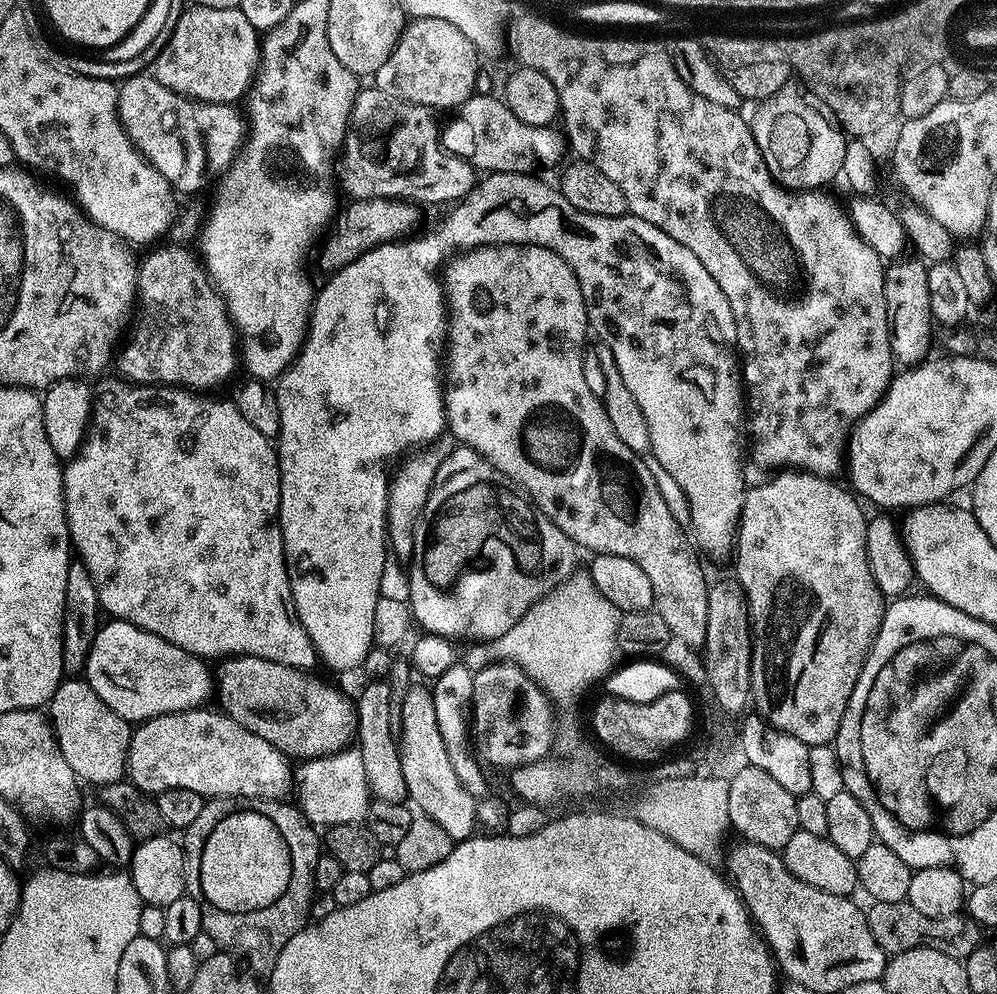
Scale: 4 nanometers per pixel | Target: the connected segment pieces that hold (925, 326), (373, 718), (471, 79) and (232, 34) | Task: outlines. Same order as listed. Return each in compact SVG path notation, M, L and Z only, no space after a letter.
M896 264L887 269L884 297L888 302L892 358L900 366L919 366L929 359L934 321L930 310L928 273L918 264Z
M383 679L369 681L359 700L357 698L356 744L369 793L378 800L403 803L407 799L408 787L401 768L399 745L394 731L394 700L392 704L392 690L388 682Z
M441 18L413 19L400 34L390 58L374 74L375 87L433 110L459 109L477 91L478 53L466 34Z
M189 6L178 16L163 41L164 49L157 54L150 69L154 79L177 96L186 96L189 100L206 104L232 104L240 95L241 99L249 91L258 64L258 33L254 26L250 26L250 22L246 22L246 14L242 14L240 7L213 10L211 6Z

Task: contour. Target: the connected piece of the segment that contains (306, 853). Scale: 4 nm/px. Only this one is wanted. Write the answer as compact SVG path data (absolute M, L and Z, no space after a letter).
M214 796L205 799L202 810L198 813L198 818L194 818L194 822L190 822L190 826L182 829L182 847L185 853L199 854L206 846L206 842L210 838L210 834L214 834L214 826L218 826L218 822L222 822L222 818L230 818L230 814L235 812L257 812L266 818L270 818L270 822L274 822L274 826L278 826L278 834L282 834L285 846L290 850L290 862L292 863L292 873L290 874L290 882L286 886L286 890L274 901L270 906L259 908L258 910L250 910L249 912L231 912L230 910L218 910L211 906L204 906L201 910L202 928L206 934L210 934L213 945L219 951L227 952L229 956L235 958L241 965L244 964L249 968L247 971L256 978L266 978L274 970L274 966L278 962L278 954L282 950L282 946L286 946L286 942L290 942L290 938L294 938L294 934L301 932L309 923L308 915L312 912L312 895L317 895L318 889L314 882L314 866L318 866L318 858L322 855L322 836L318 833L317 825L312 824L304 813L304 809L295 803L281 802L279 800L267 800L259 796L258 798L250 798L249 796Z

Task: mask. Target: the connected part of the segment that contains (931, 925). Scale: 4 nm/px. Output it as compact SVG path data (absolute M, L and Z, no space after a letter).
M907 900L872 902L869 905L869 908L866 908L866 915L870 934L874 934L874 940L878 942L878 946L882 946L882 950L887 952L889 957L902 954L906 950L929 948L938 950L938 954L946 954L950 958L963 962L967 956L974 954L976 948L981 947L981 925L968 914L930 918L927 914L914 910L914 906L910 906Z

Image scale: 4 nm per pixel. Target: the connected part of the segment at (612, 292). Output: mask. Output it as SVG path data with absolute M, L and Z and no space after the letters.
M493 172L485 175L483 179L476 185L478 194L474 194L474 198L466 198L474 204L478 204L480 208L484 208L484 202L486 208L486 216L472 216L472 224L480 224L480 246L495 246L497 244L537 244L543 248L555 248L557 250L564 250L564 247L568 244L567 261L570 267L576 270L576 277L578 278L578 286L582 290L582 298L584 299L584 305L588 307L588 322L593 333L597 332L600 335L599 339L605 344L610 350L610 354L614 354L614 362L618 362L618 374L622 374L622 382L626 382L626 386L630 389L630 394L634 394L634 402L638 402L638 406L642 406L642 418L646 418L646 426L650 430L650 442L652 447L650 449L650 455L654 457L657 462L662 466L662 470L666 470L666 474L670 474L670 478L674 478L674 482L678 482L678 486L686 494L688 499L688 505L690 506L690 527L696 531L696 540L694 536L694 544L697 549L705 557L713 556L714 559L720 560L723 556L731 557L734 552L734 545L736 542L736 534L738 531L738 525L740 523L740 511L744 508L744 497L746 495L746 483L744 484L744 472L740 469L740 428L742 432L742 425L746 420L746 392L742 387L742 368L738 363L738 349L736 347L736 323L734 322L734 314L730 310L730 302L726 302L726 294L722 294L722 286L718 286L718 282L714 282L714 278L710 278L710 270L706 270L706 266L702 266L702 262L698 262L698 258L694 258L694 254L690 254L690 250L686 250L686 246L682 246L682 242L674 242L674 238L670 238L670 234L666 234L662 230L658 230L658 226L654 226L650 222L646 222L642 218L631 214L625 214L623 216L603 216L602 214L588 214L586 212L580 212L574 206L570 206L570 202L566 202L566 198L561 194L559 187L553 186L552 188L548 184L543 184L540 180L535 180L535 175L527 172Z

